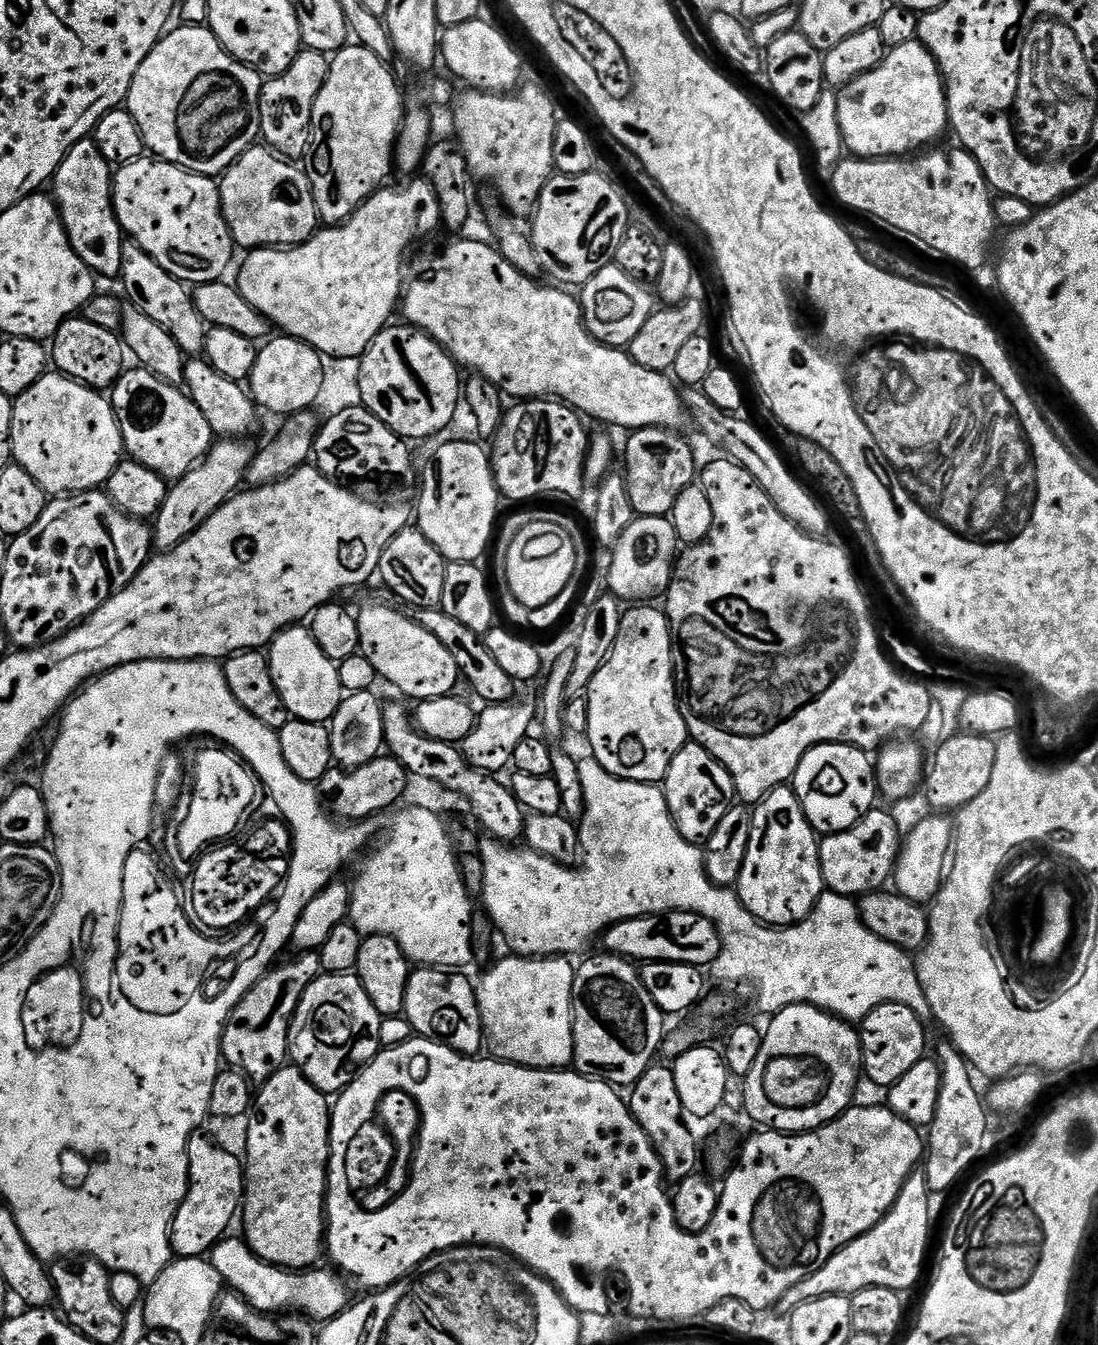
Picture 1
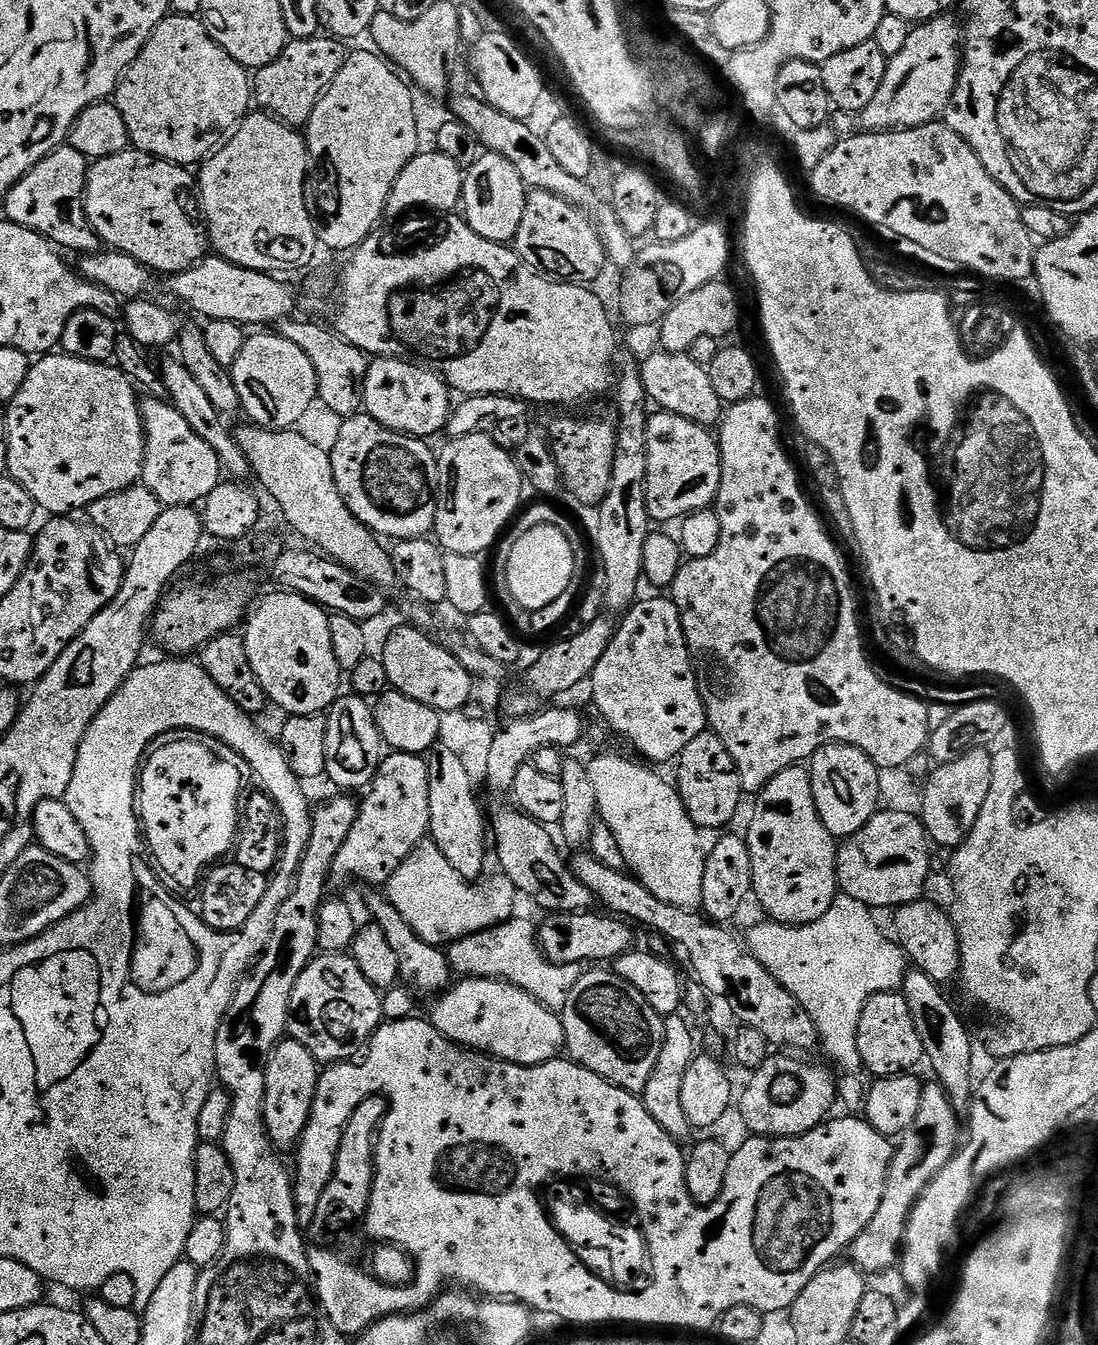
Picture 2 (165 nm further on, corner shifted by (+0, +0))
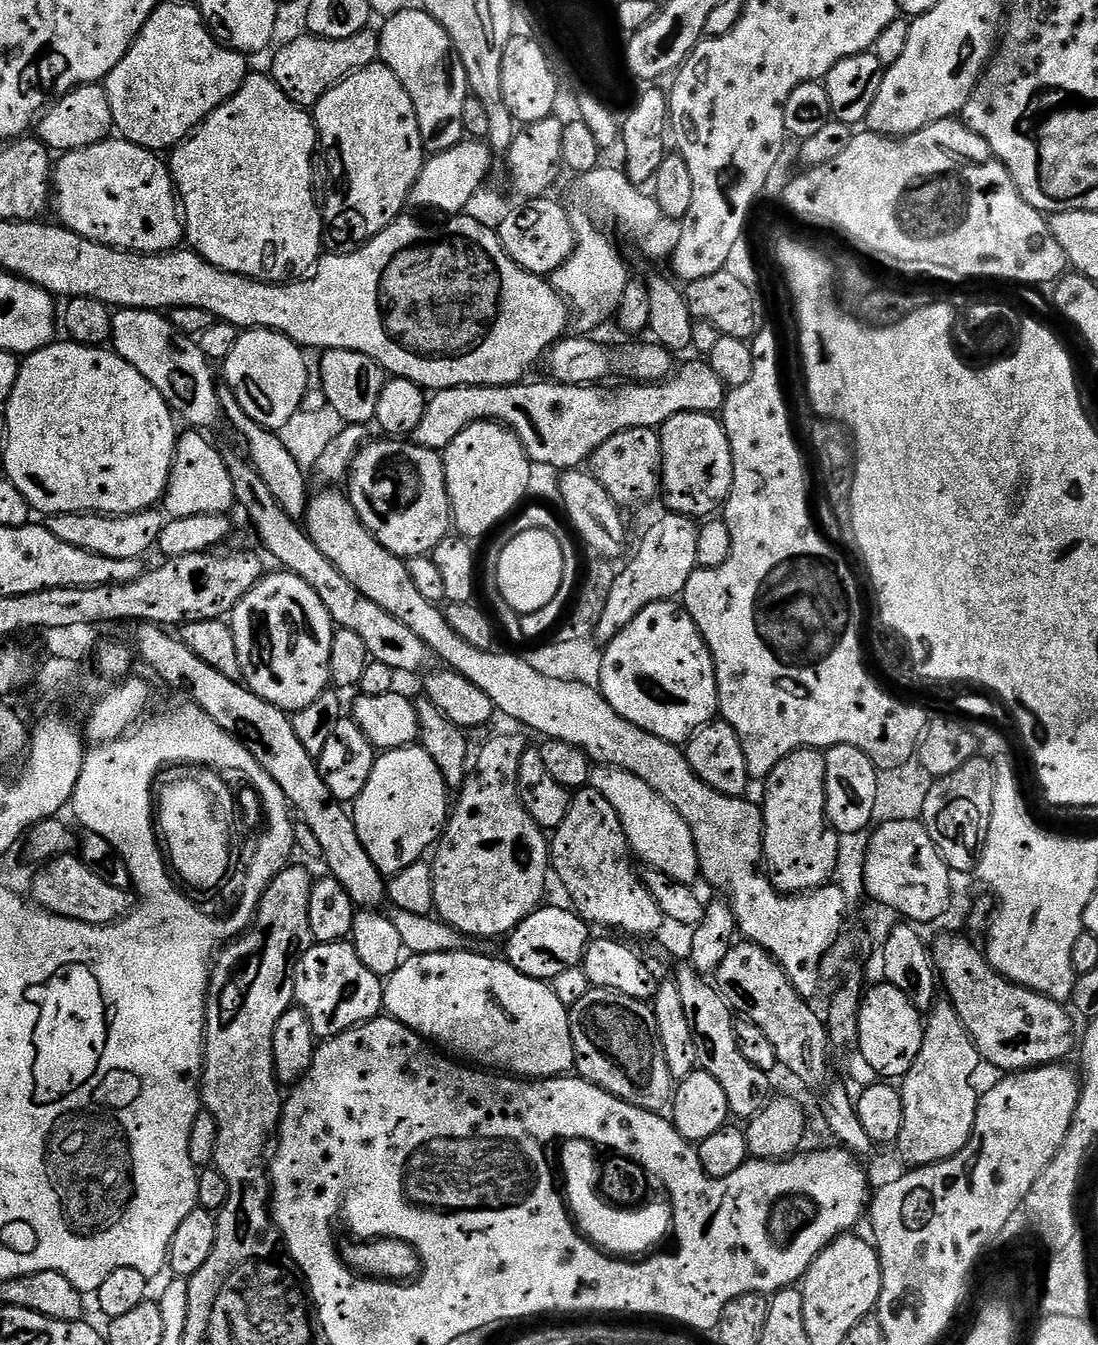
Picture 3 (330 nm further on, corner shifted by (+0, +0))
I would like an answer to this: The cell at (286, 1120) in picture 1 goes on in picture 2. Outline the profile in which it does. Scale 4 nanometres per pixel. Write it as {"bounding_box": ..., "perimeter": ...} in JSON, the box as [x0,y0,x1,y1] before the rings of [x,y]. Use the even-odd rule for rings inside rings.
{"bounding_box":[264,1038,321,1150],"perimeter":[[[291,1038],[281,1039],[269,1056],[268,1065],[264,1067],[266,1074],[264,1125],[277,1149],[285,1150],[284,1148],[288,1147],[291,1149],[299,1141],[310,1118],[312,1099],[320,1081],[321,1071],[321,1065],[314,1058],[314,1054],[310,1054],[306,1046]]]}

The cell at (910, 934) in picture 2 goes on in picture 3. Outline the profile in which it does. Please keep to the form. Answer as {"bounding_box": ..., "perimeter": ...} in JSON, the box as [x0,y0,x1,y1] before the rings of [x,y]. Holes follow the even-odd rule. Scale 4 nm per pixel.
{"bounding_box":[930,936,1078,1074],"perimeter":[[[940,936],[931,941],[930,951],[939,983],[943,991],[948,991],[946,999],[954,1006],[958,1018],[962,1018],[962,1026],[966,1026],[985,1065],[993,1064],[1001,1068],[1001,1073],[1015,1074],[1043,1064],[1058,1064],[1067,1061],[1071,1052],[1073,1055],[1078,1028],[1076,1032],[1073,1017],[1061,1001],[1051,1000],[998,974],[988,965],[987,955],[964,936]]]}

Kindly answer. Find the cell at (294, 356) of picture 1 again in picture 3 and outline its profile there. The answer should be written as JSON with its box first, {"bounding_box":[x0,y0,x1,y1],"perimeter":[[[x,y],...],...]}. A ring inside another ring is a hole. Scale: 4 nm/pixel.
{"bounding_box":[222,328,310,430],"perimeter":[[[254,328],[241,331],[238,342],[234,342],[234,350],[222,362],[224,368],[223,379],[232,387],[232,393],[238,398],[242,410],[254,418],[263,428],[278,430],[294,418],[294,410],[302,402],[302,398],[308,395],[310,385],[308,385],[308,364],[304,361],[305,349],[294,343],[290,338],[286,338],[281,332],[271,332],[269,328]]]}

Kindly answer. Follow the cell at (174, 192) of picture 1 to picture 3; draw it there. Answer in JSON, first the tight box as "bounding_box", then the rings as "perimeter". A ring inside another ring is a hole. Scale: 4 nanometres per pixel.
{"bounding_box":[50,138,185,254],"perimeter":[[[109,138],[98,142],[94,146],[86,146],[82,150],[65,152],[55,161],[52,170],[52,182],[50,185],[50,204],[56,208],[55,219],[63,227],[68,228],[74,234],[78,234],[87,240],[93,240],[99,244],[105,244],[108,248],[118,248],[121,252],[139,252],[141,254],[163,254],[181,247],[185,239],[184,225],[182,223],[182,212],[178,207],[178,197],[172,183],[172,173],[168,171],[168,165],[157,153],[151,152],[148,148],[143,148],[137,144],[132,144],[123,138]]]}

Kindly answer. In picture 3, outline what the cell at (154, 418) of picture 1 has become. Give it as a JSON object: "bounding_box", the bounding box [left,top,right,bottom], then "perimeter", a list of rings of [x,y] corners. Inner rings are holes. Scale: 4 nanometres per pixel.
{"bounding_box":[162,430,237,519],"perimeter":[[[200,430],[181,431],[176,437],[174,462],[168,485],[164,491],[162,508],[171,519],[194,518],[194,514],[218,514],[223,516],[237,507],[234,482],[230,482],[230,470],[224,461],[225,453],[219,452],[205,433]]]}

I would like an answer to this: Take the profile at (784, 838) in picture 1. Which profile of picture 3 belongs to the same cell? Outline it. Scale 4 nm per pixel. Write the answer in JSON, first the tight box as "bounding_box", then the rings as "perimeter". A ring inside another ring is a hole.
{"bounding_box":[762,748,839,892],"perimeter":[[[814,748],[791,752],[766,777],[762,799],[764,867],[779,892],[811,892],[813,888],[823,888],[834,877],[839,835],[828,823],[825,778],[824,752]]]}

